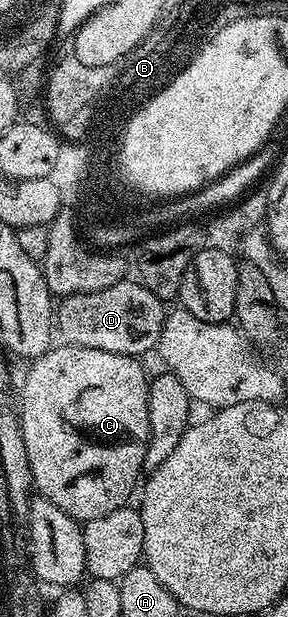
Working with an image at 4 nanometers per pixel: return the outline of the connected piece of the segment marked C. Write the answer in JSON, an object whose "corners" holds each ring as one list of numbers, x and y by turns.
{"corners":[[53,345,48,348,48,352,42,357,31,360,28,372,24,375,24,384,20,387,20,407,18,406,18,418,20,421,20,428,22,429,22,441,26,441,26,457,30,461,30,469,32,470,32,481,35,490,39,494,45,495,50,501,54,501,54,505,58,505,58,509,62,509,70,517,74,517,77,521,87,521,89,519,97,519,98,517,106,517,110,513,114,513,119,507,125,506,129,502,128,499,132,495,132,490,137,490,138,484,141,482,142,474,145,470,144,458,146,457,146,445,148,444,148,438,150,437,150,417,148,416,148,384,150,382,149,376,144,376,144,367,139,358,135,355,123,355,122,353,108,353,106,349,88,349,86,347,74,347,71,345]]}

